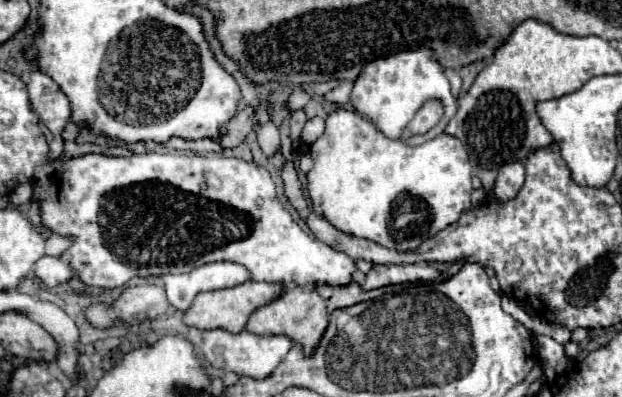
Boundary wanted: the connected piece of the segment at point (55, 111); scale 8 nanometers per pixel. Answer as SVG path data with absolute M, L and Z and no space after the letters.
M32 75L28 81L28 93L30 93L30 105L32 111L40 117L40 121L54 133L54 141L50 143L50 153L48 153L48 161L56 161L62 155L62 129L64 125L70 121L70 103L66 99L66 95L60 91L60 87L48 77L48 75Z

